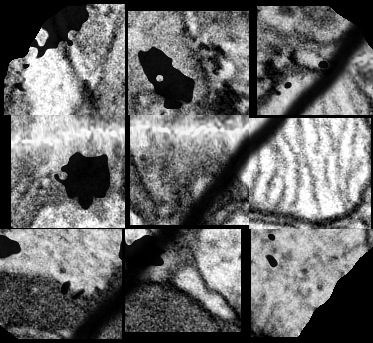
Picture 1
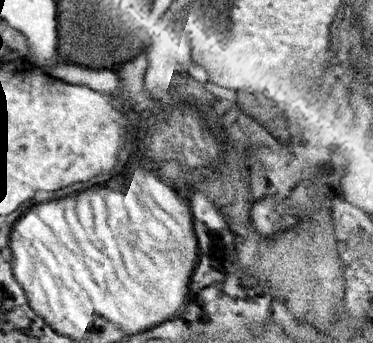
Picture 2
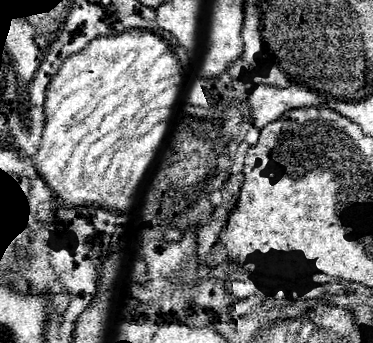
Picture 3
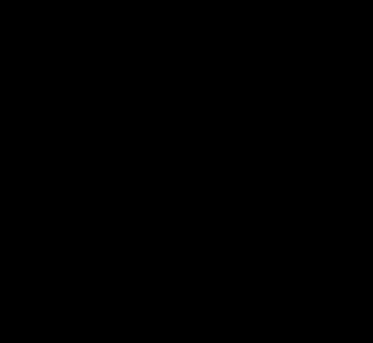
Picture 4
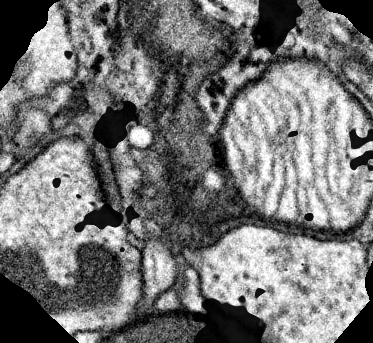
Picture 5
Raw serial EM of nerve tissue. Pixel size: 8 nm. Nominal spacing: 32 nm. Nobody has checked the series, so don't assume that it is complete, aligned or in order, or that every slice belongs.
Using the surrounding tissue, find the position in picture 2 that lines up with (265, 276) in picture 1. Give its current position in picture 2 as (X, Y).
(52, 122)

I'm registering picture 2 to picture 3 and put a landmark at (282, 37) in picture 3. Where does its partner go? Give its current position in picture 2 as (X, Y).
(102, 52)

